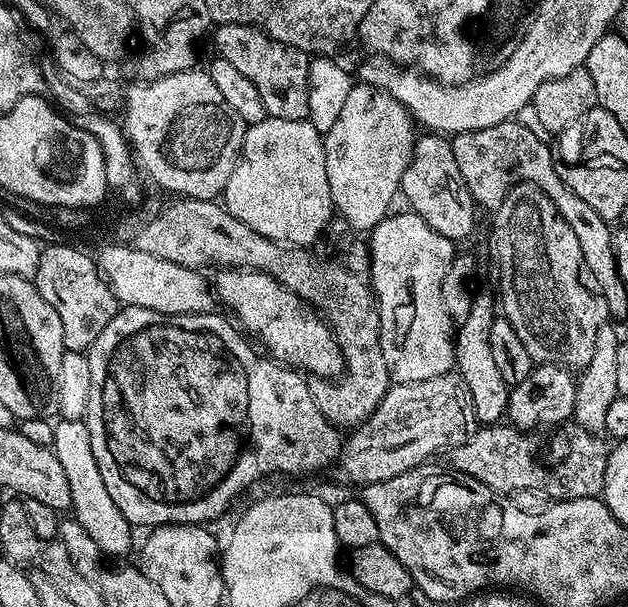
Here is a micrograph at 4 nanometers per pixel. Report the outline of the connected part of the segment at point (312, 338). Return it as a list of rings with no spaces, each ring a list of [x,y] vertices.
[[[242,267],[219,269],[214,275],[213,291],[218,302],[232,311],[230,314],[248,336],[256,335],[267,346],[266,354],[276,363],[325,380],[342,376],[345,370],[343,354],[335,334],[318,314],[303,315],[304,308],[289,288],[265,273]]]

